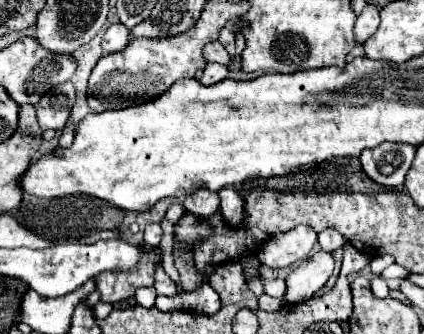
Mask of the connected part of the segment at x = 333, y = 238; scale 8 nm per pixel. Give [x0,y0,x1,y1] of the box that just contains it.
[318,229,346,253]

